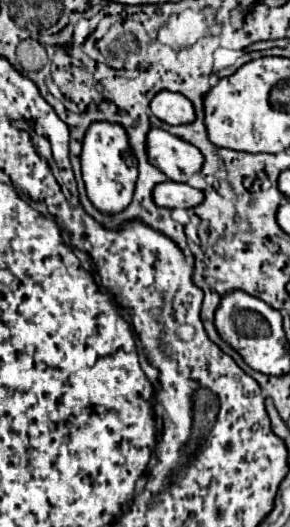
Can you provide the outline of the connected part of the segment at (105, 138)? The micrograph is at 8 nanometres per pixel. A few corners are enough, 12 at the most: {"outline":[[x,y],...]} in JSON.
{"outline":[[95,122],[83,138],[87,196],[99,212],[131,204],[137,160],[125,130]]}

